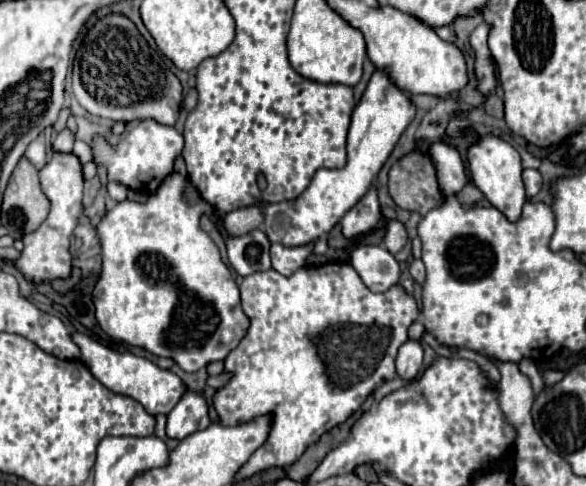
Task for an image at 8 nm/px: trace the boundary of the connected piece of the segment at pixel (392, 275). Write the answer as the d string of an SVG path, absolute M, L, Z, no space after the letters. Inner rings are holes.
M360 245L352 251L350 265L358 271L364 285L374 293L384 293L400 279L400 265L382 245Z

